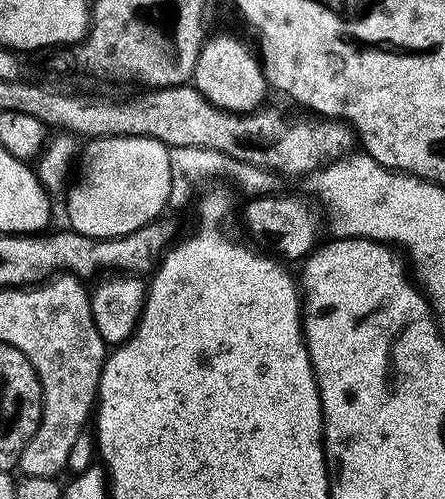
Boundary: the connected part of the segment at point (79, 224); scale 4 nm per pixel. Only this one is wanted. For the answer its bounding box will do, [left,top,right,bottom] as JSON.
[65,135,171,239]

